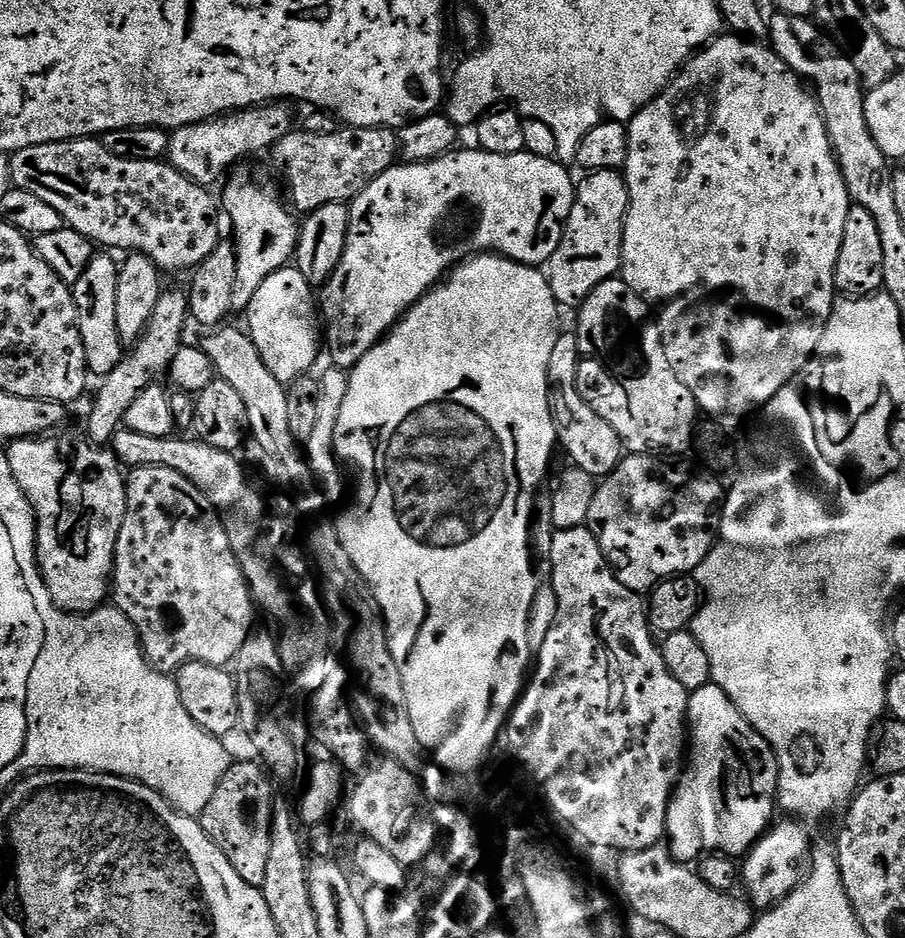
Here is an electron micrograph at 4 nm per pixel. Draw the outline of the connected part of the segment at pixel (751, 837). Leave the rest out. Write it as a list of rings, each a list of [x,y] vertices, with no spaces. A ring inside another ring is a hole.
[[[711,682],[688,697],[686,736],[690,741],[686,767],[673,791],[666,814],[666,840],[672,855],[681,862],[692,862],[705,850],[723,850],[732,854],[735,848],[751,848],[773,821],[772,807],[776,808],[778,804],[780,767],[774,750],[766,738],[752,728],[752,723],[740,713],[736,703]]]

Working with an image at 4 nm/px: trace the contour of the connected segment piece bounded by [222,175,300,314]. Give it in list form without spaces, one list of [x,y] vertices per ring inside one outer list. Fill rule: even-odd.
[[[248,176],[227,177],[222,196],[222,208],[232,219],[232,232],[238,254],[238,278],[234,278],[233,313],[247,313],[258,286],[266,282],[270,274],[285,267],[296,255],[296,240],[300,236],[298,220],[283,199],[279,200],[270,189]]]

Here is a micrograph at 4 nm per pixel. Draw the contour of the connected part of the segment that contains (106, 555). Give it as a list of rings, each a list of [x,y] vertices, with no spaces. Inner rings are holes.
[[[41,434],[35,438],[25,438],[14,440],[7,445],[8,461],[13,478],[18,482],[18,486],[26,494],[30,505],[30,511],[36,516],[36,554],[40,566],[40,577],[44,579],[44,584],[48,588],[50,598],[56,605],[63,608],[65,612],[75,612],[77,614],[87,614],[94,608],[99,608],[105,603],[104,600],[110,596],[110,581],[112,580],[112,566],[116,562],[116,543],[118,534],[122,530],[122,522],[126,514],[126,483],[125,473],[122,465],[116,458],[116,453],[111,447],[99,448],[96,444],[87,444],[84,440],[71,440],[68,436],[56,436],[60,434]]]

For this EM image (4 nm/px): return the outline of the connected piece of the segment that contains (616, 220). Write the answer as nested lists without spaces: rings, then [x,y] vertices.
[[[602,170],[579,181],[574,206],[564,224],[562,242],[546,265],[548,285],[557,304],[575,309],[602,282],[619,273],[624,241],[624,219],[628,213],[628,187],[619,171]]]

